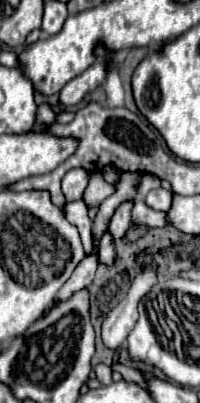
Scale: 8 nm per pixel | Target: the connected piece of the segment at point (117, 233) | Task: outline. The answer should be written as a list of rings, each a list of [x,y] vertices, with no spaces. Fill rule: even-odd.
[[[130,201],[128,203],[122,203],[116,209],[116,215],[112,217],[112,223],[110,223],[110,229],[108,229],[108,233],[112,235],[114,241],[120,241],[126,235],[128,227],[130,227],[130,209],[132,209],[132,203]]]

